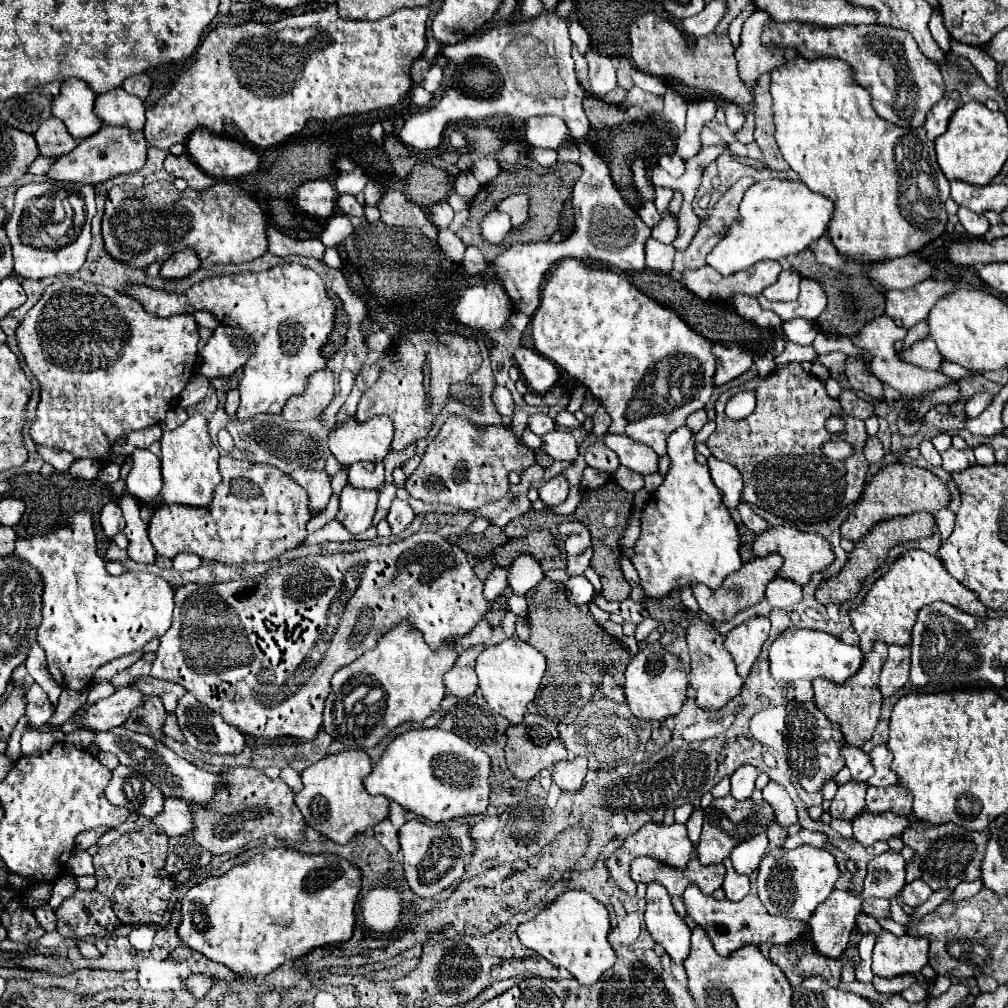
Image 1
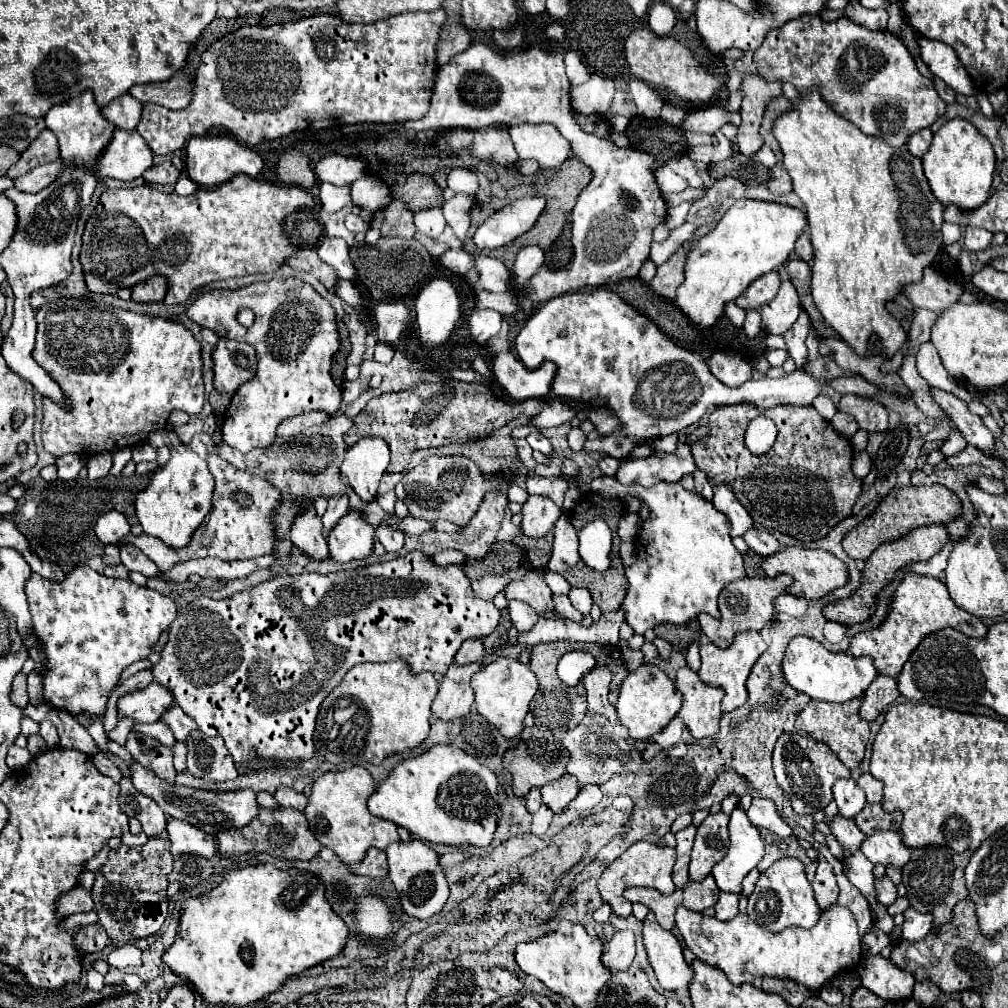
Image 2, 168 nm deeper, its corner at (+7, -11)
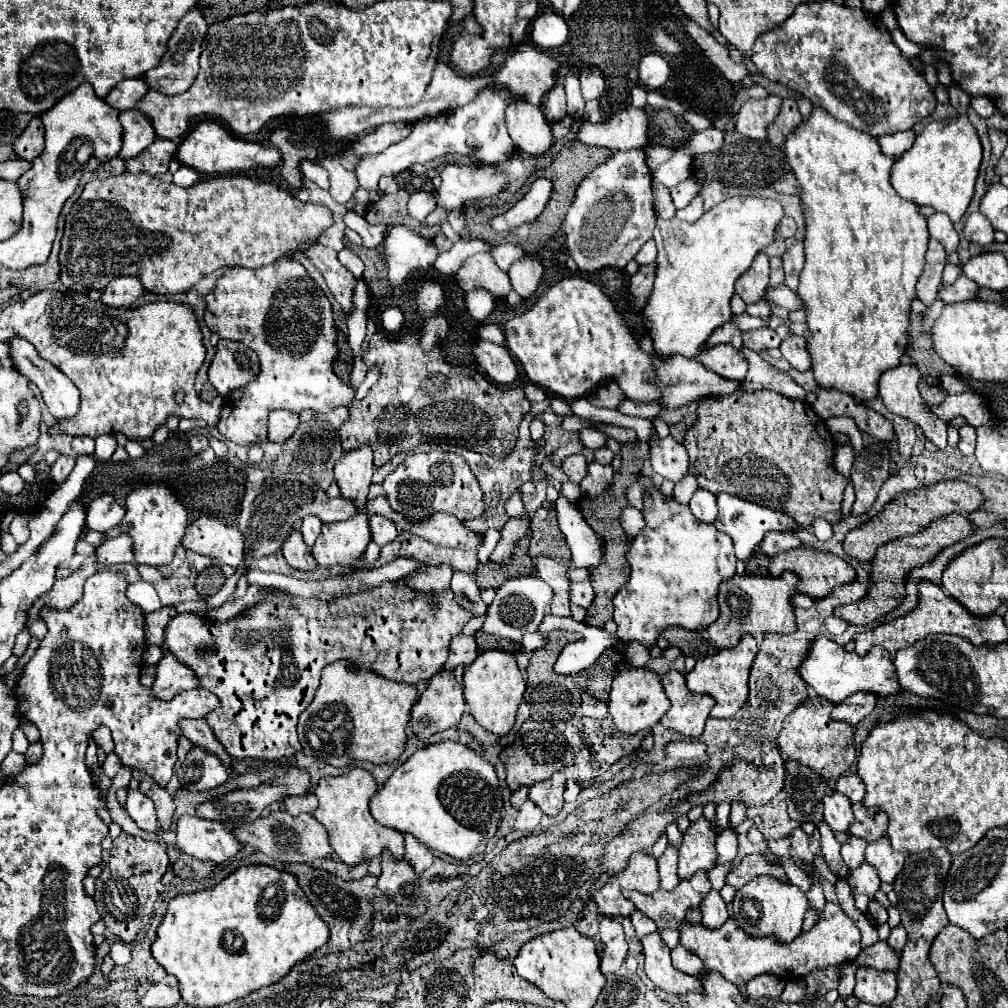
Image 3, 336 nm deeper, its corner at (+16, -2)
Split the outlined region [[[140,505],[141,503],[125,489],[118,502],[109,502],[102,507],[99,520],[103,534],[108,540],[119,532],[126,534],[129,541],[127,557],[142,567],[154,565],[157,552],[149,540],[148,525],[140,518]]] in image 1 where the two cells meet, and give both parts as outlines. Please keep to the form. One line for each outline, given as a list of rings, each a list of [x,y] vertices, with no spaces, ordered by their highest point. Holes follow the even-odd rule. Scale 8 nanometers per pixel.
[[[125,489],[119,497],[119,506],[125,518],[124,534],[128,537],[127,557],[137,562],[141,567],[154,565],[157,556],[156,549],[148,537],[148,525],[140,518],[140,505],[137,499],[127,493]]]
[[[117,501],[109,502],[102,507],[99,520],[103,534],[106,535],[108,540],[124,530],[125,518]]]

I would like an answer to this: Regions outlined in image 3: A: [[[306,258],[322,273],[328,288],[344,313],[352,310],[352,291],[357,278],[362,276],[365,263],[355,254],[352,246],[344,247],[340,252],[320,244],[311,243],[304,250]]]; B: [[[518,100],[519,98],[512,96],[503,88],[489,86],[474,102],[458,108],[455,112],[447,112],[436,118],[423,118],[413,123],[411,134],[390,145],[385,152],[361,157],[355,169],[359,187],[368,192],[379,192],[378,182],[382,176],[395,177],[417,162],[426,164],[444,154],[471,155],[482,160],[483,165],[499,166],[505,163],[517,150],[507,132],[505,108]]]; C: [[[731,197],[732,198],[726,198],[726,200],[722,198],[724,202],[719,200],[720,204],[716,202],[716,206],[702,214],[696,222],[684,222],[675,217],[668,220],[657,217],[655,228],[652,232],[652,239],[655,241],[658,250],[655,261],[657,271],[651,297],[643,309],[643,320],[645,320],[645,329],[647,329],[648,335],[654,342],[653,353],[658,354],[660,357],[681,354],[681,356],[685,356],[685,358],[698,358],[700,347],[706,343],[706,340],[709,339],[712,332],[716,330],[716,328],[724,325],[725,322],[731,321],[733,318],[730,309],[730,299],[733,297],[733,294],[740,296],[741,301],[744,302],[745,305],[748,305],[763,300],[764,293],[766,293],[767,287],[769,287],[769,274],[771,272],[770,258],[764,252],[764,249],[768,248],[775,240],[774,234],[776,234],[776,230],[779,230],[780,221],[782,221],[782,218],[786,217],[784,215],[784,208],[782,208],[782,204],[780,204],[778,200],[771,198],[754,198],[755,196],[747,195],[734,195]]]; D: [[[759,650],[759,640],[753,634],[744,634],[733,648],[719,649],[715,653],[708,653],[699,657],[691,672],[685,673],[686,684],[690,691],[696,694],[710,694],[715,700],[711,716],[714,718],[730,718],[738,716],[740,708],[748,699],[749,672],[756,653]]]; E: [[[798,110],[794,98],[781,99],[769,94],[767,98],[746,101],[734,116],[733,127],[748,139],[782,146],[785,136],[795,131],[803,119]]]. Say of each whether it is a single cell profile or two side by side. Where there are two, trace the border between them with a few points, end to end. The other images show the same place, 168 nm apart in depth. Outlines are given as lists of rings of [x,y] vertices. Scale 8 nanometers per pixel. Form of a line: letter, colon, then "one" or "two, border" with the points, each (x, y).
A: two, border (337, 253), (337, 259), (356, 279)
B: one
C: two, border (763, 251), (754, 258), (750, 266), (734, 282), (735, 293)
D: one
E: two, border (781, 99), (775, 117), (766, 127), (767, 140)

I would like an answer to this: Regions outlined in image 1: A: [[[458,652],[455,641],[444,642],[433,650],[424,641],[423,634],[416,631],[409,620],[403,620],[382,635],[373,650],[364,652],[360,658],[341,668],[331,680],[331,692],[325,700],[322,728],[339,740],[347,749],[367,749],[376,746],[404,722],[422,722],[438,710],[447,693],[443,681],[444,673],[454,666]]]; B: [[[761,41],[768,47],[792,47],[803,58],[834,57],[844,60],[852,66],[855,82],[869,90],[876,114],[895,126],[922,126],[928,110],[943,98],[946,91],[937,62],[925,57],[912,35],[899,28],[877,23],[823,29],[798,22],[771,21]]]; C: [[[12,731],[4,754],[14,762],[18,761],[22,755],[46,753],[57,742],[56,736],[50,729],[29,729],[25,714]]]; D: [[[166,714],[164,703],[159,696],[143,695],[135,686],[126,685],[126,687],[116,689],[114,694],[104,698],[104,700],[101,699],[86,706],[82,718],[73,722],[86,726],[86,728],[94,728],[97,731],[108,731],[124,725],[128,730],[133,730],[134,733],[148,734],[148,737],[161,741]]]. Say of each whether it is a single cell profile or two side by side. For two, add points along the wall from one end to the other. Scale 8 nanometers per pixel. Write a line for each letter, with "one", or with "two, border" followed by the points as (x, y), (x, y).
A: one
B: one
C: two, border (28, 727), (20, 736), (20, 749), (23, 754)
D: two, border (143, 695), (142, 703), (129, 714), (123, 724)

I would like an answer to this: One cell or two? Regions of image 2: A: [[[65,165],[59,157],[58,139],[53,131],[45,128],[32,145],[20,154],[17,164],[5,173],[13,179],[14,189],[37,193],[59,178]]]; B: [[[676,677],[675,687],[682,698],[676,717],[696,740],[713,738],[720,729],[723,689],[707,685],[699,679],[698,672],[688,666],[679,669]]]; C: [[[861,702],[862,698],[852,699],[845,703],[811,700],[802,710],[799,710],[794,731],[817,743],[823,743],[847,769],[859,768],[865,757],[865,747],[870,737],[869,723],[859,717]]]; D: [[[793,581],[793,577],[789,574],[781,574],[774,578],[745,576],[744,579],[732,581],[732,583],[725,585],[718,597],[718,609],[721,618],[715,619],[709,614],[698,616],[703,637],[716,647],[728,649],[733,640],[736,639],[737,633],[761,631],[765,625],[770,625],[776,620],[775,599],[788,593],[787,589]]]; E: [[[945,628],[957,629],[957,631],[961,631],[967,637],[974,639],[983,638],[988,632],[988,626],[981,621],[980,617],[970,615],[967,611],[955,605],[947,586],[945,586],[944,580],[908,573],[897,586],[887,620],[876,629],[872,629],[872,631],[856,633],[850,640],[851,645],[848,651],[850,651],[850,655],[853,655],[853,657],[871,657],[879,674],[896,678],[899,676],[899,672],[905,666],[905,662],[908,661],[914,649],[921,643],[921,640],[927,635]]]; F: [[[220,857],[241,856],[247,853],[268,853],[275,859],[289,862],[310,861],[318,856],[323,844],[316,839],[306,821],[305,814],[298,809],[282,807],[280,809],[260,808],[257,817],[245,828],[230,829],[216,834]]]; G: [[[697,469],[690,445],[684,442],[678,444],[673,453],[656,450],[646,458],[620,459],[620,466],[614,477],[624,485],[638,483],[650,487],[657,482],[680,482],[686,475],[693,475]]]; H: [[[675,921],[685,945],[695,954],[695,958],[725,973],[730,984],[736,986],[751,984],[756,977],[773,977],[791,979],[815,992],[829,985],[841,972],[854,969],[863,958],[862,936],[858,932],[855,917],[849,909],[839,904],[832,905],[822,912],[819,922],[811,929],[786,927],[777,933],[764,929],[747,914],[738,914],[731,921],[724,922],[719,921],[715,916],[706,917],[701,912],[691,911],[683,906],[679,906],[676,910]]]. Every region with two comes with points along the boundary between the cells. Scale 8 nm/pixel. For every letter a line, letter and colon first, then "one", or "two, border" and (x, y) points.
A: two, border (59, 159), (56, 158), (47, 163), (38, 163), (33, 168), (13, 179)
B: one
C: one
D: one
E: one
F: one
G: one
H: one

